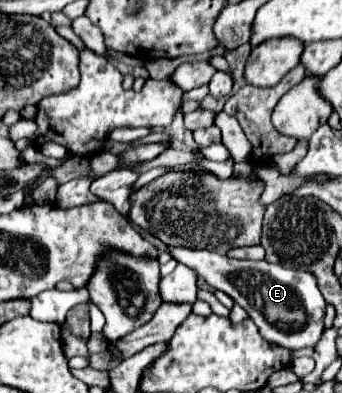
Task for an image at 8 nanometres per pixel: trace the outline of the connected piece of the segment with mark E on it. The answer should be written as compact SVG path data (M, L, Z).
M168 247L168 253L188 267L192 267L212 289L230 295L256 323L260 335L268 343L282 345L286 349L312 347L324 333L324 311L326 301L316 285L312 273L300 269L286 269L268 261L240 261L218 255L204 249L188 247Z

